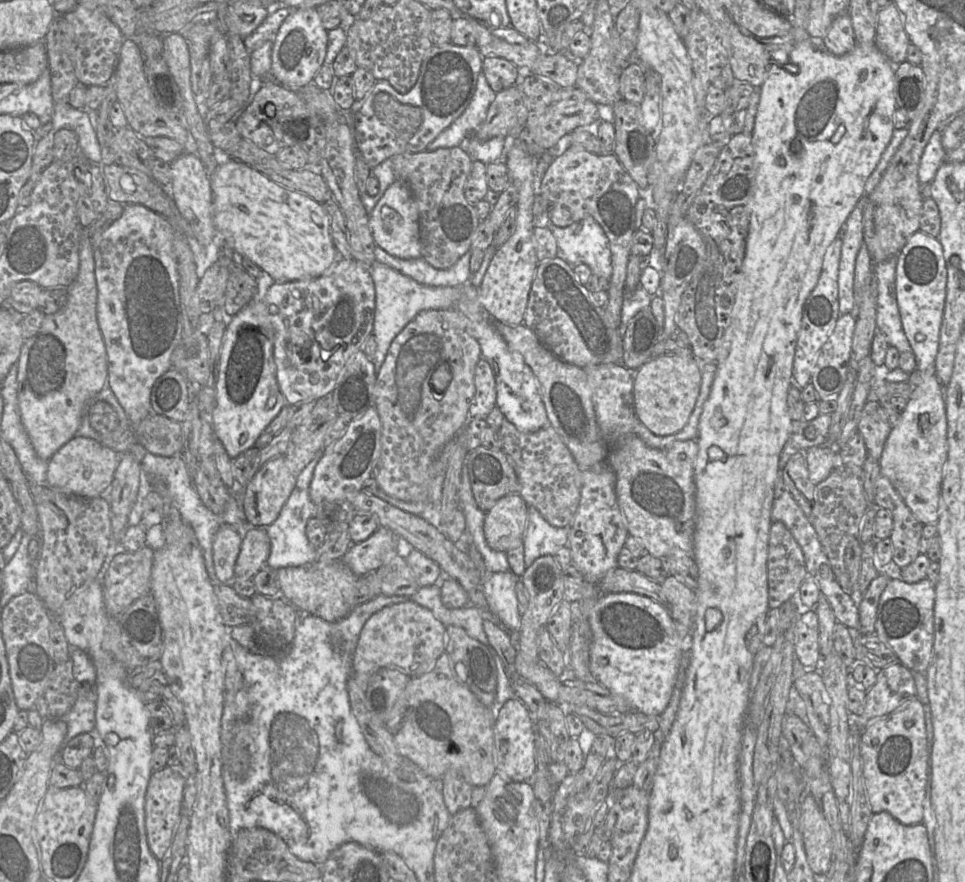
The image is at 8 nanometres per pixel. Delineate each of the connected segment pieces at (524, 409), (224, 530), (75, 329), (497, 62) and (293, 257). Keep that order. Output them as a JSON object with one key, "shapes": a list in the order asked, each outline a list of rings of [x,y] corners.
{"shapes":[[[[492,245],[485,250],[482,264],[470,280],[461,286],[431,287],[419,284],[399,271],[375,261],[370,267],[375,287],[375,315],[372,335],[376,341],[373,359],[375,372],[380,370],[394,338],[404,327],[424,310],[454,309],[465,318],[467,332],[481,347],[481,357],[493,369],[496,381],[496,406],[505,418],[521,432],[534,432],[549,424],[542,400],[538,379],[525,363],[523,356],[512,350],[496,328],[493,318],[479,301],[479,287],[497,248]]],[[[224,524],[217,530],[212,546],[213,563],[217,578],[223,584],[231,584],[234,566],[242,544],[242,533]]],[[[84,230],[84,234],[81,237],[80,245],[79,245],[79,271],[75,278],[75,280],[67,287],[68,297],[66,304],[55,314],[45,315],[43,322],[39,331],[31,338],[24,341],[19,359],[17,361],[18,364],[18,374],[17,374],[17,382],[18,382],[18,404],[19,404],[19,412],[21,416],[22,424],[26,430],[26,433],[29,436],[31,444],[39,458],[45,461],[49,461],[53,455],[67,442],[69,442],[75,434],[81,424],[82,420],[82,412],[85,406],[85,403],[98,394],[105,386],[107,386],[107,355],[104,340],[99,329],[98,319],[97,319],[97,286],[96,286],[96,278],[95,278],[95,262],[93,256],[93,248],[91,245],[91,238],[86,234],[86,230]]],[[[494,56],[483,57],[482,71],[496,93],[516,85],[522,76],[522,71],[512,62]]],[[[228,158],[210,175],[213,223],[226,246],[247,257],[275,282],[313,279],[338,260],[324,206],[288,189],[246,163]]]]}

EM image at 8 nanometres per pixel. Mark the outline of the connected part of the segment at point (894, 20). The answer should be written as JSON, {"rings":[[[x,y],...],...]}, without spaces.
{"rings":[[[894,3],[878,11],[875,45],[893,64],[907,60],[910,40],[904,30],[901,12]]]}

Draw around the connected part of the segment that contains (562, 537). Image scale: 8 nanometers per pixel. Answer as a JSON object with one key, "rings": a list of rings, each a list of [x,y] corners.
{"rings":[[[528,508],[527,526],[523,536],[526,568],[541,556],[553,556],[558,549],[567,546],[567,543],[568,527],[552,526],[536,508]]]}

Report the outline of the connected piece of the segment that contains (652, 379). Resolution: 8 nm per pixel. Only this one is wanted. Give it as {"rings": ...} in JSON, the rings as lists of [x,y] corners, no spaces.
{"rings":[[[659,355],[634,372],[633,400],[636,418],[652,433],[667,436],[686,424],[699,394],[701,362],[693,357]]]}

